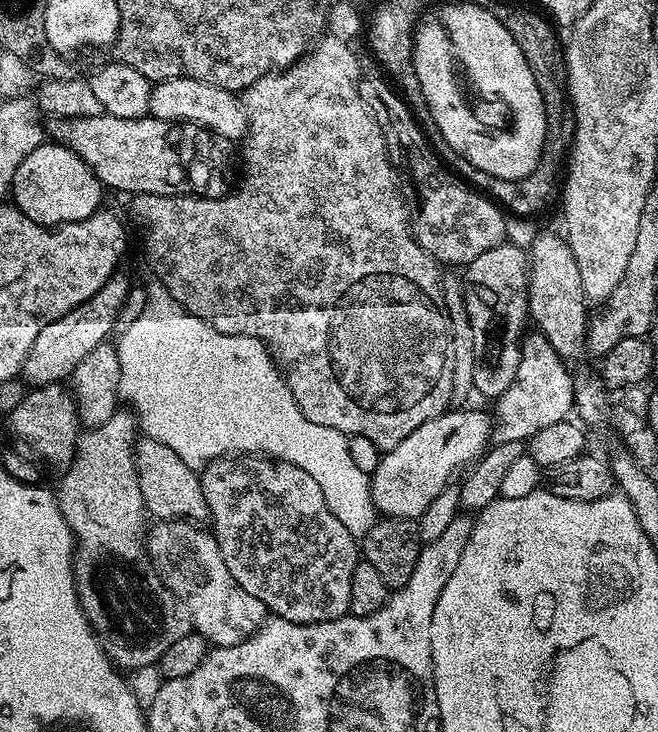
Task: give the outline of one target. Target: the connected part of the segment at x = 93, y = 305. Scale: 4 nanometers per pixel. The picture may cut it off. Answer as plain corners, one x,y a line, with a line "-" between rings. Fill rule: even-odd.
117,274
111,277
86,302
74,306
72,312
62,314
54,322
42,326
38,338
34,338
34,346
24,363
22,379
28,386
41,388
47,384
58,384
67,381
72,375
72,371
94,350
94,346
105,343
112,332
112,327
117,327
121,317
120,311
126,302
126,296
134,286
133,281
128,281
123,274

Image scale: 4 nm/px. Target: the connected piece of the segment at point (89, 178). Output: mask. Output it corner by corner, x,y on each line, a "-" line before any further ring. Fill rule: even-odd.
55,142
42,143
34,154
26,154
22,166
18,166
14,174
10,193
15,207
25,212
35,224
45,226
73,224
90,218
101,211
100,199
104,195
106,189
94,170
90,170
90,166
78,154
74,154
74,150

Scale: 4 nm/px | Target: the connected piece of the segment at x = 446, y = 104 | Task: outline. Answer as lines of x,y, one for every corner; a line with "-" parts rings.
474,2
468,4
444,4
437,12
429,16
421,15
416,21
412,33
412,65
416,71
416,80
420,83
420,89
424,95
426,106
436,123
436,132
449,145
451,151
457,152
470,166
490,174
494,178
506,178
507,180
521,180
526,178
538,166
540,155
544,153
544,139
546,138
546,110
542,106
542,94
538,90
538,82
535,74
530,70
527,58
518,50
518,42
514,42
514,34
506,30
503,19
491,8
483,8

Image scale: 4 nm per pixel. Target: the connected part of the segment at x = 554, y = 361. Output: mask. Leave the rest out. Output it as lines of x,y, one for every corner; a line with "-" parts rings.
525,335
520,346
520,361
514,382
510,382
508,389
494,400
496,412
492,440
497,444
519,440
527,442
534,434
538,434
538,430
546,430
546,426
554,426
554,422
569,419
576,390
573,373
568,373
568,368
569,365
561,360
546,337

